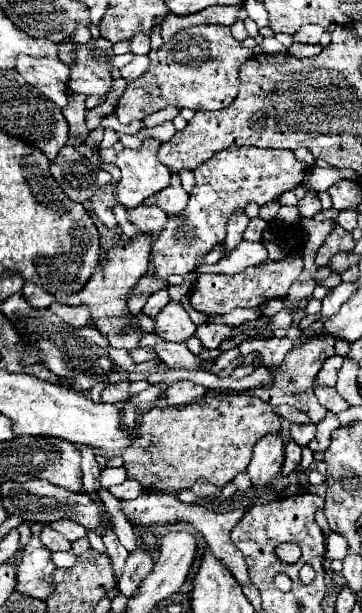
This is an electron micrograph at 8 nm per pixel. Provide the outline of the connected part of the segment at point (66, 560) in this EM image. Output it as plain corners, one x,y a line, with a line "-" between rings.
69,550
69,552
53,552
53,562
61,568
61,566
73,566
75,564
75,554
73,554
73,550

